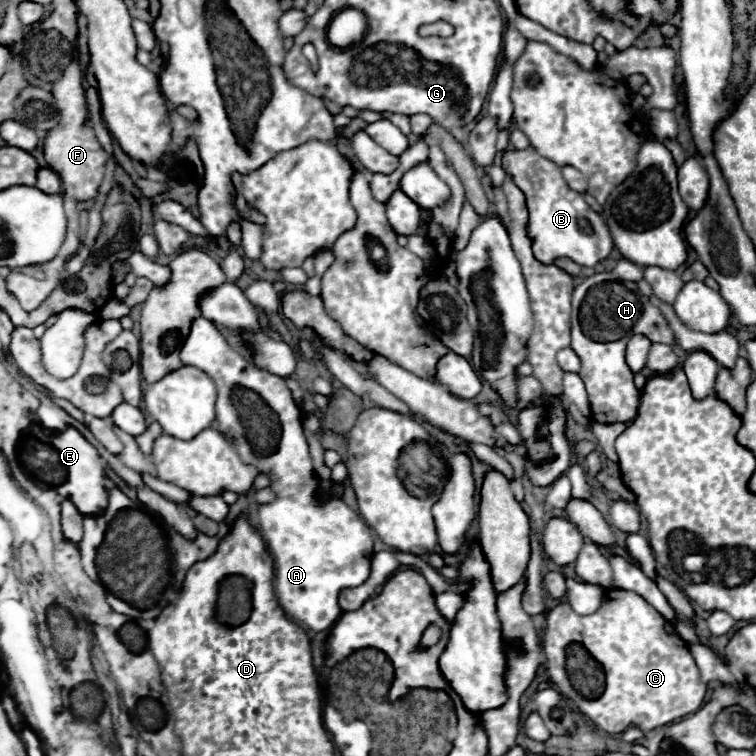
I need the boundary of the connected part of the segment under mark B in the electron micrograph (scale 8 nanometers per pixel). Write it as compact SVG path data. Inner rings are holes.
M528 147L524 151L504 151L502 167L526 195L530 213L528 229L530 237L534 237L534 255L542 263L552 263L556 257L568 257L578 265L594 267L596 263L608 259L614 249L608 225L606 229L592 227L590 215L594 215L594 211L578 191L572 191L564 183L560 167L556 163L536 153L534 147Z

